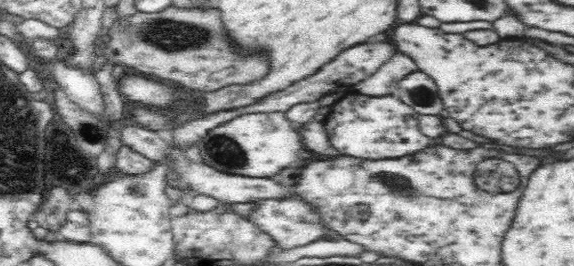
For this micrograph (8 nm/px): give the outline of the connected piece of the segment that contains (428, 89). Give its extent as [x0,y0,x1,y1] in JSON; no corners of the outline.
[395,71,444,115]

